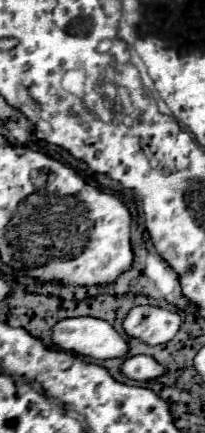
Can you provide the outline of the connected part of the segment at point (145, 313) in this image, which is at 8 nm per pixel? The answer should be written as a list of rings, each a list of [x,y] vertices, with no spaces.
[[[134,306],[124,320],[124,330],[128,336],[156,346],[172,340],[180,328],[180,322],[182,318],[172,310],[160,306]]]

